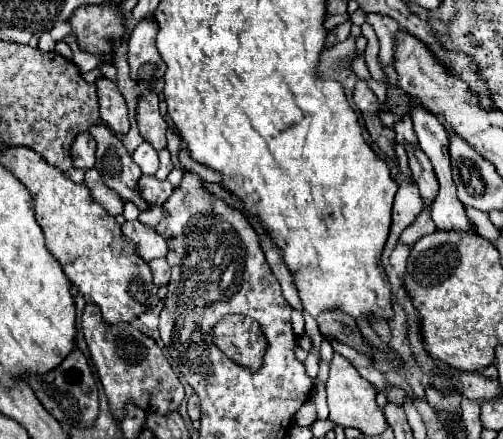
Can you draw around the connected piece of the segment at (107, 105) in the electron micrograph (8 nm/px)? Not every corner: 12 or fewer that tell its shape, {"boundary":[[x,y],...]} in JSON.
{"boundary":[[95,81],[101,121],[115,133],[129,131],[127,103],[117,85]]}

